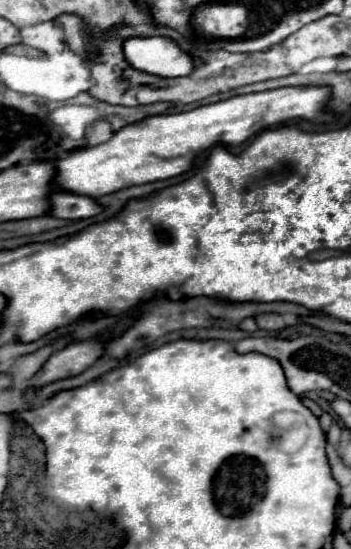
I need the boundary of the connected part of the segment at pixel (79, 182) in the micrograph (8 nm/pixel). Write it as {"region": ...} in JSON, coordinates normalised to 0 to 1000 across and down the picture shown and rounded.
{"region":[[[806,158],[658,177],[527,206],[419,213],[402,224],[328,239],[299,260],[219,271],[185,286],[168,286],[157,297],[157,315],[168,315],[168,344],[236,352],[242,359],[293,359],[356,341],[504,322],[544,304],[561,279],[601,271],[607,264],[687,264],[738,239],[829,217],[949,220],[949,213],[920,202],[932,177],[932,158]]]}

